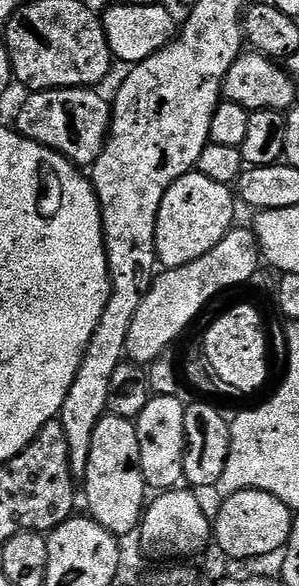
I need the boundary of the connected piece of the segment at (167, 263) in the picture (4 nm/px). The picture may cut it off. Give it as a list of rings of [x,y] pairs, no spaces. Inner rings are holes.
[[[198,171],[187,173],[174,181],[165,191],[165,199],[161,199],[161,207],[157,211],[155,255],[158,264],[164,270],[185,267],[185,263],[193,263],[193,259],[201,259],[201,255],[213,251],[213,247],[217,247],[217,243],[221,243],[221,239],[225,239],[225,235],[236,224],[235,205],[237,206],[236,194],[228,186],[213,183],[213,179],[205,179],[205,175]]]

